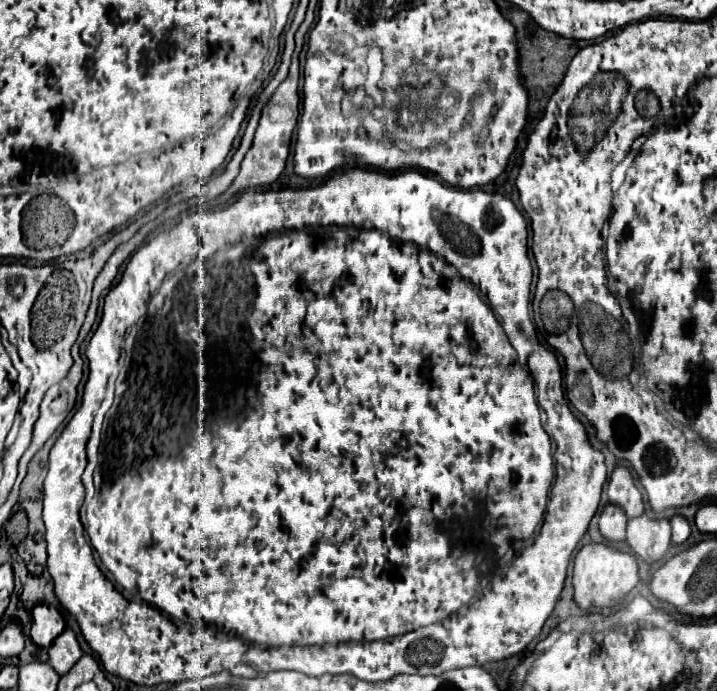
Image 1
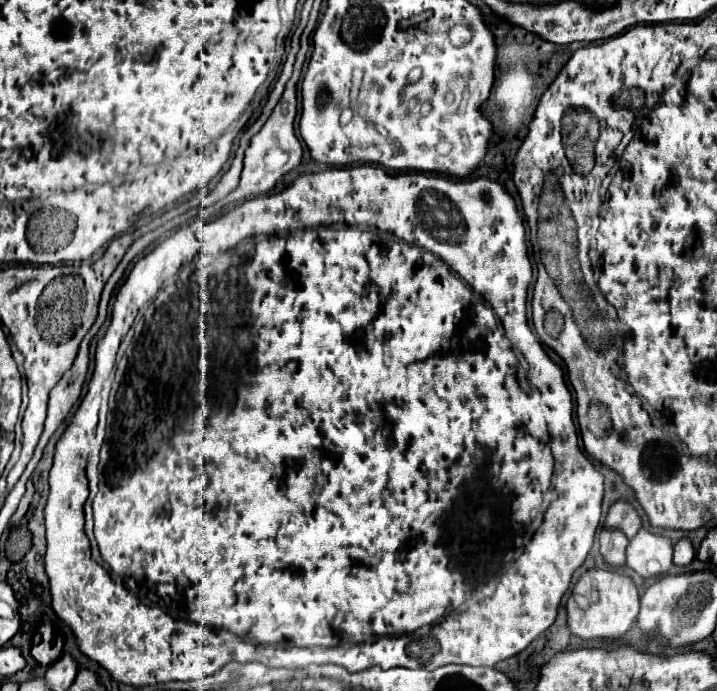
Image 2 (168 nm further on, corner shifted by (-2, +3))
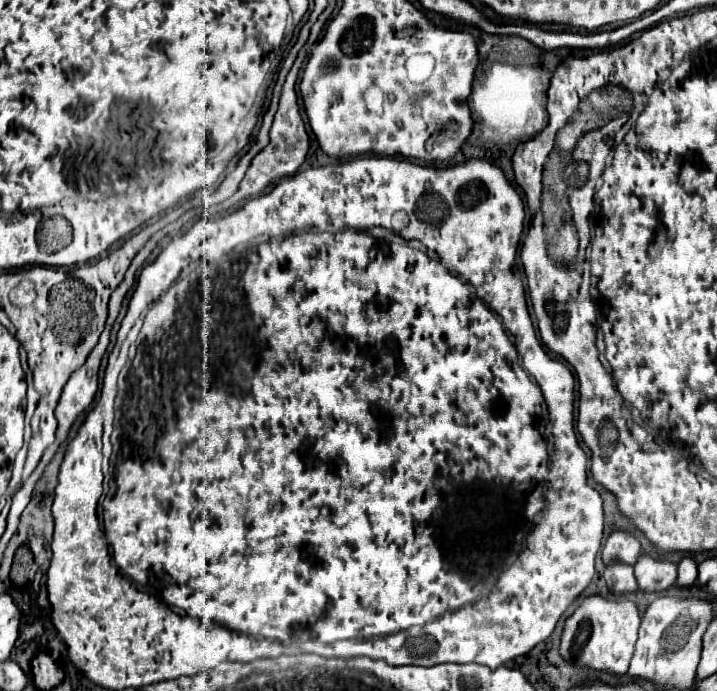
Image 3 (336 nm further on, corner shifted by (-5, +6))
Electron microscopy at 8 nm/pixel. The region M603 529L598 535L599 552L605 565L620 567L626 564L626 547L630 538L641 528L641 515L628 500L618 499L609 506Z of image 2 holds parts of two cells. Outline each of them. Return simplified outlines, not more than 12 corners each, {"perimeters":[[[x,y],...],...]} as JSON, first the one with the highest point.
{"perimeters":[[[628,500],[609,506],[605,528],[636,536],[641,515]],[[603,527],[598,538],[605,565],[626,564],[630,538]]]}

